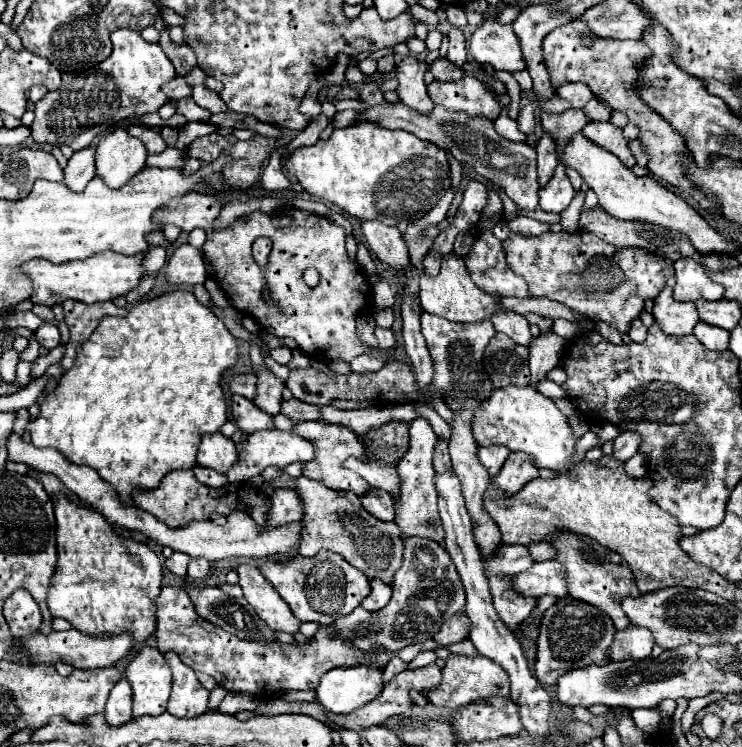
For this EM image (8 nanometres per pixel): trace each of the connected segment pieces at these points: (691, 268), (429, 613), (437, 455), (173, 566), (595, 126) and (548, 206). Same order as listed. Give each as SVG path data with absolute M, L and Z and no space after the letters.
M680 258L674 262L676 268L676 286L674 286L674 298L680 302L698 298L704 300L722 300L724 286L716 284L706 270L704 264L696 262L694 258Z
M410 536L404 540L404 560L400 570L394 574L392 592L392 600L382 610L368 612L364 608L356 608L348 616L330 624L330 632L340 628L342 636L352 640L358 648L384 644L388 650L396 652L404 646L426 642L440 630L446 620L462 612L466 606L462 580L446 548L436 540L420 536Z
M438 438L436 450L434 450L434 470L446 472L450 468L450 456L448 456L448 442Z
M174 552L174 554L166 560L166 568L168 568L172 574L176 574L176 576L186 578L188 560L190 560L190 556L184 556L184 552Z
M590 122L582 128L582 134L598 144L600 148L612 152L614 156L620 158L620 162L626 166L626 168L632 168L636 164L634 156L630 154L628 150L628 140L622 136L622 130L612 126L610 122Z
M560 164L552 176L552 180L540 190L540 208L546 212L554 212L560 214L568 208L568 204L574 200L576 190L572 188L566 172L564 172L564 164Z

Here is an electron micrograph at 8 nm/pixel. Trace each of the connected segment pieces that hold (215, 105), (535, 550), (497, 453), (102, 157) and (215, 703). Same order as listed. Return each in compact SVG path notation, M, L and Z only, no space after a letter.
M194 86L192 88L192 98L194 98L194 102L200 108L210 110L212 114L214 112L226 112L228 110L228 108L224 108L224 102L220 100L220 96L214 90L208 90L206 86Z
M534 542L534 544L526 544L526 548L530 548L530 556L536 560L536 562L553 559L556 556L556 551L552 546L546 542Z
M500 446L478 448L478 460L488 470L490 476L496 476L496 472L500 472L500 468L504 466L508 454L510 454L508 448L500 448Z
M116 128L96 144L96 174L112 188L124 186L146 164L148 150L142 140Z
M220 685L216 686L213 690L211 690L208 701L208 710L217 710L227 693L228 691Z

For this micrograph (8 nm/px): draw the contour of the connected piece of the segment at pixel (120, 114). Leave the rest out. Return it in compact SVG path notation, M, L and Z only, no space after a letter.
M120 28L112 32L112 54L94 68L84 72L64 72L62 86L48 92L34 108L36 118L30 126L30 136L38 144L68 144L74 150L82 150L92 144L96 134L82 134L84 128L102 126L104 130L112 124L124 122L132 114L156 112L168 98L162 92L162 84L176 76L172 62L164 54L158 42L146 42L140 32Z

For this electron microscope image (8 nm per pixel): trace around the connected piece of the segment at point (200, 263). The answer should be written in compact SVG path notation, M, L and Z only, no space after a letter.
M180 244L174 248L168 264L166 264L166 278L170 284L204 284L208 278L206 264L202 258L202 250L194 248L192 244Z

